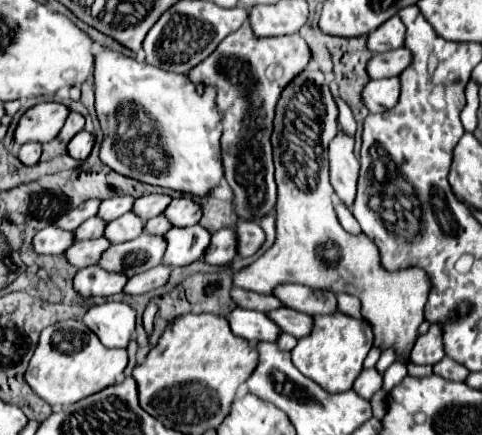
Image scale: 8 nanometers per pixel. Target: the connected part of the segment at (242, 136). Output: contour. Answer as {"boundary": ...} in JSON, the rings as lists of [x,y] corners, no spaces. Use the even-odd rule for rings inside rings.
{"boundary":[[[243,24],[231,32],[217,50],[211,52],[205,62],[199,62],[191,70],[189,78],[195,90],[203,94],[207,86],[213,86],[217,96],[215,104],[223,126],[221,154],[225,180],[235,194],[235,212],[241,220],[257,220],[275,208],[277,186],[273,180],[273,148],[271,130],[275,118],[275,106],[283,86],[301,74],[309,62],[309,46],[299,34],[277,38],[255,38],[251,28]]]}

